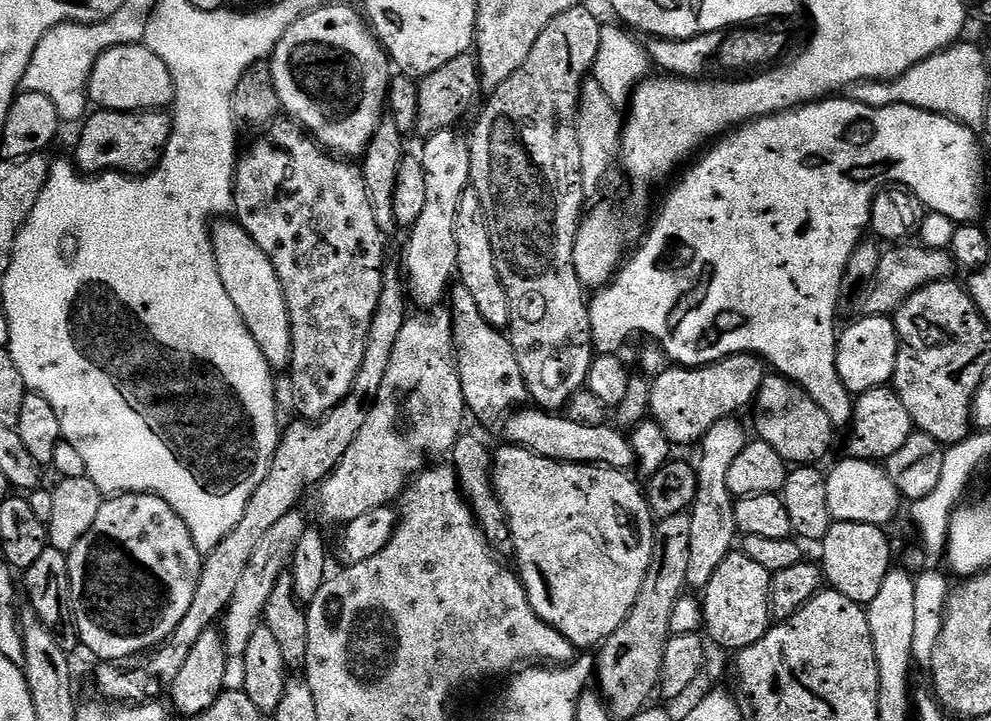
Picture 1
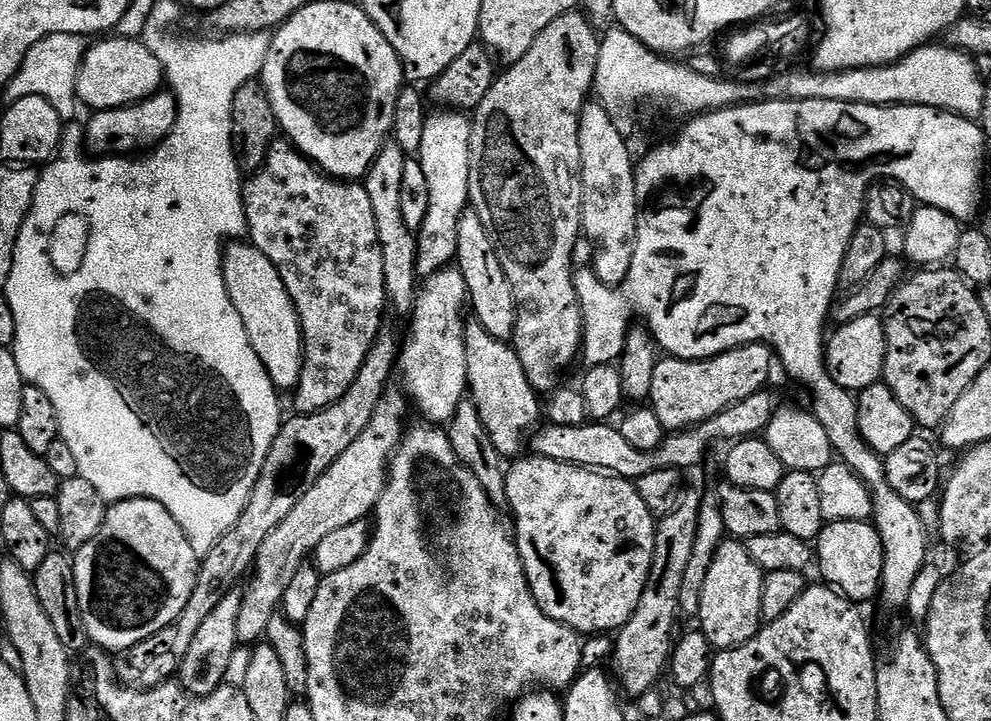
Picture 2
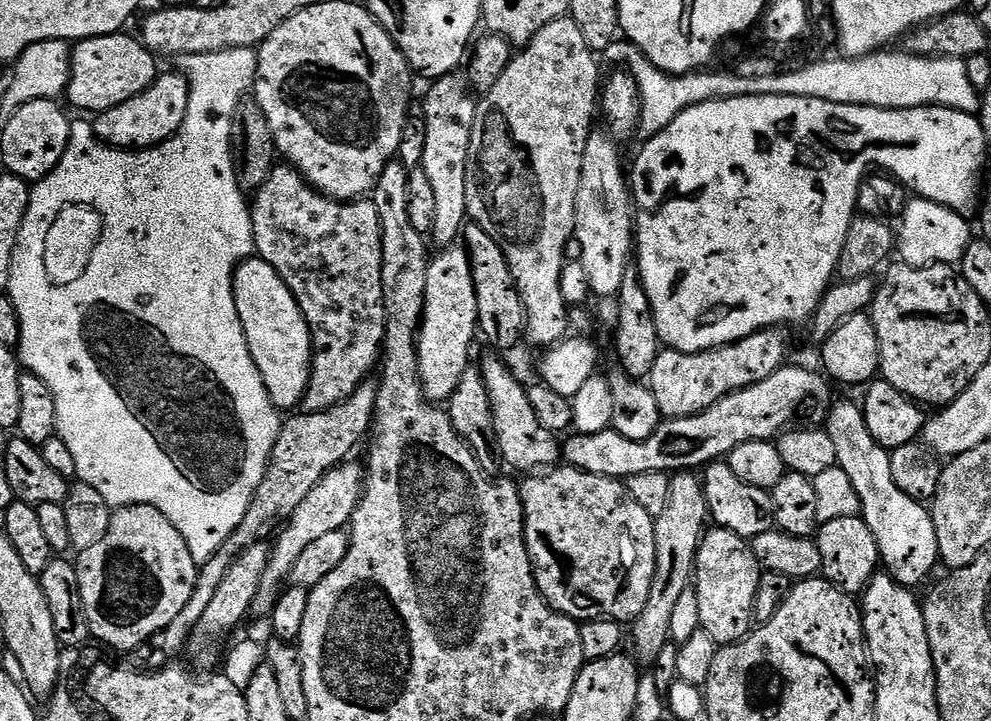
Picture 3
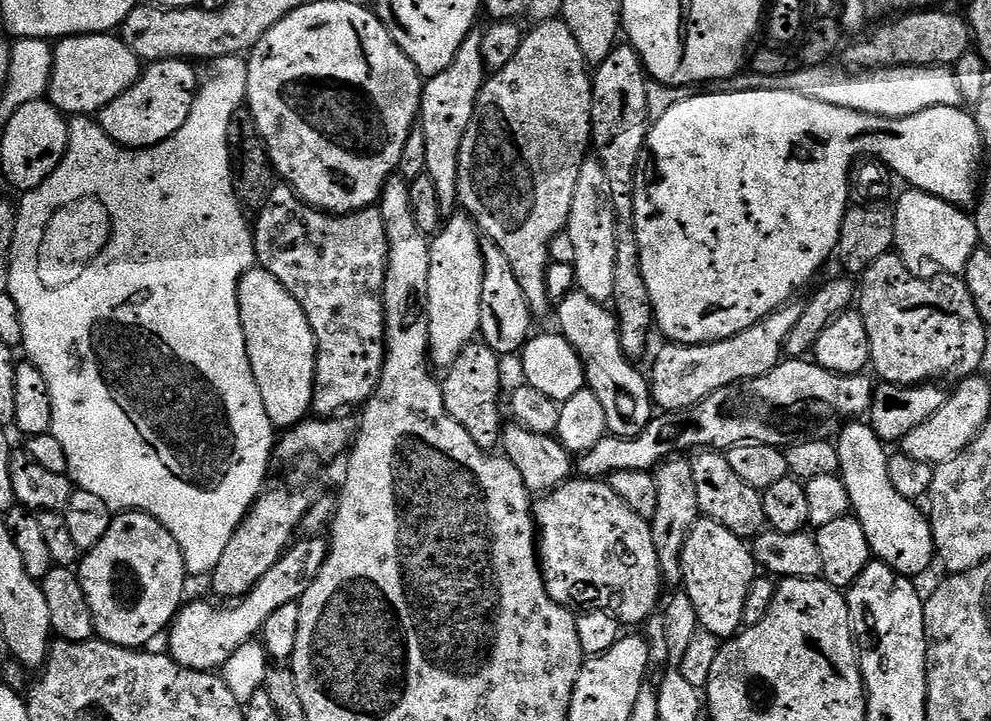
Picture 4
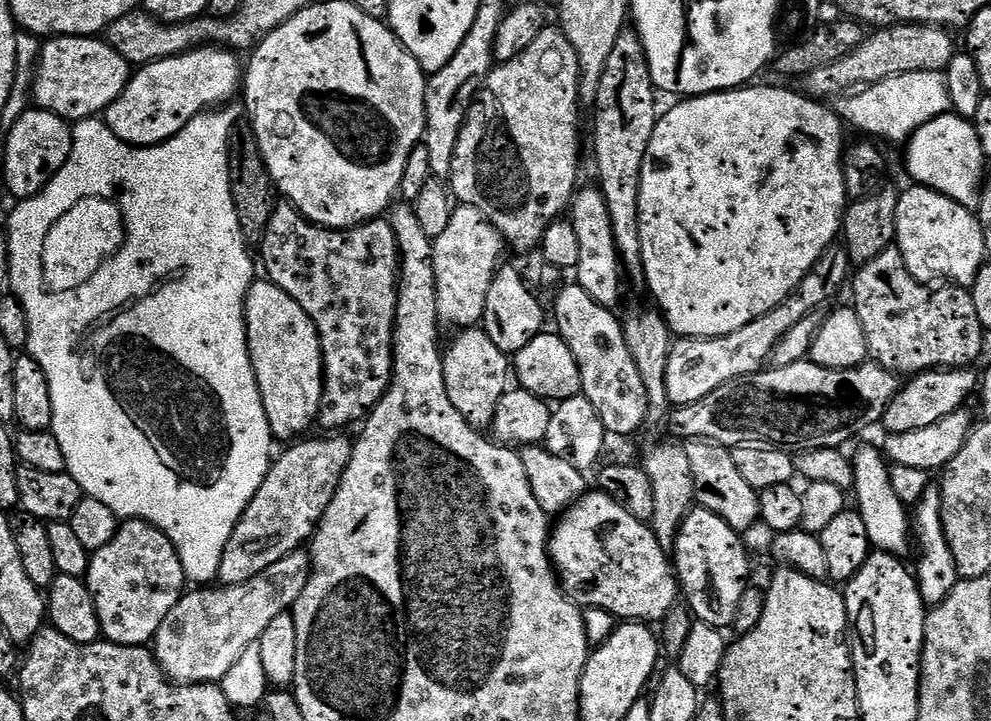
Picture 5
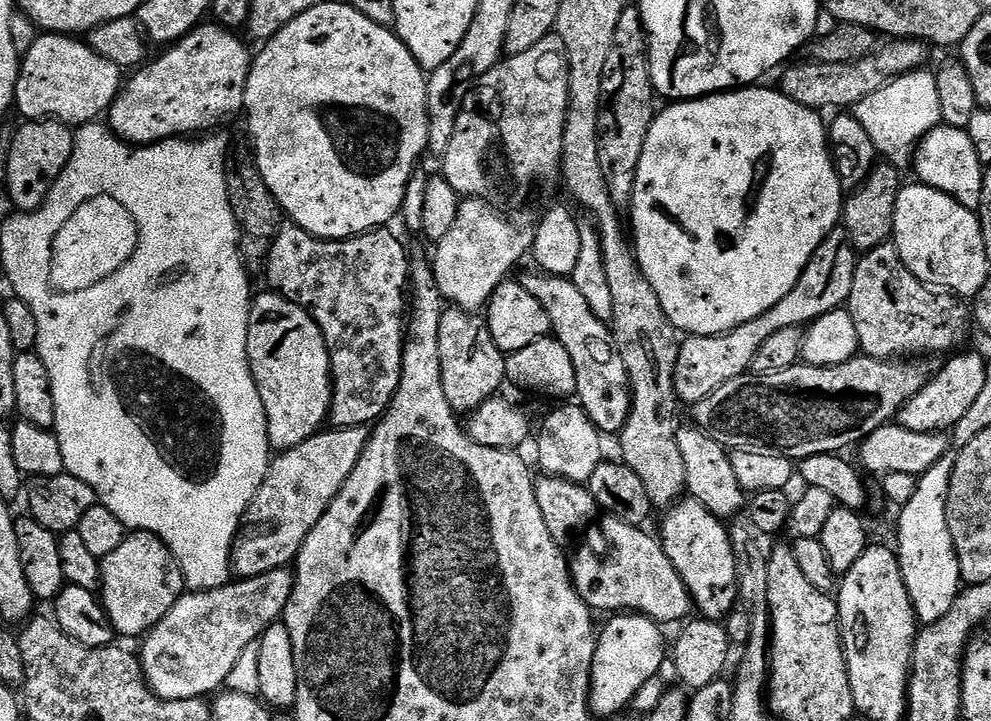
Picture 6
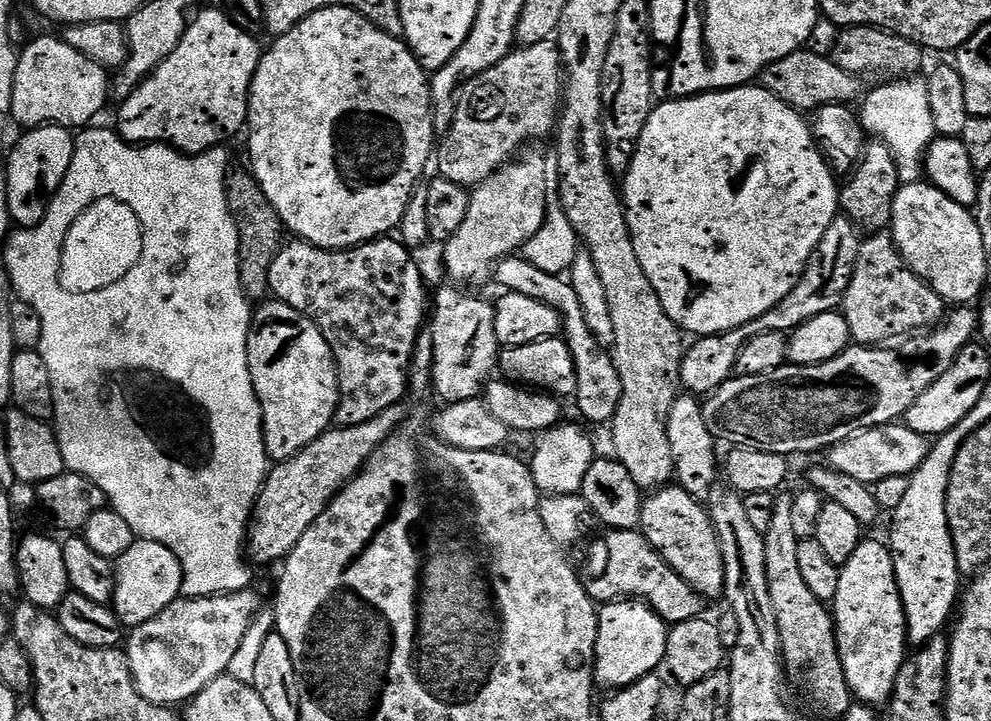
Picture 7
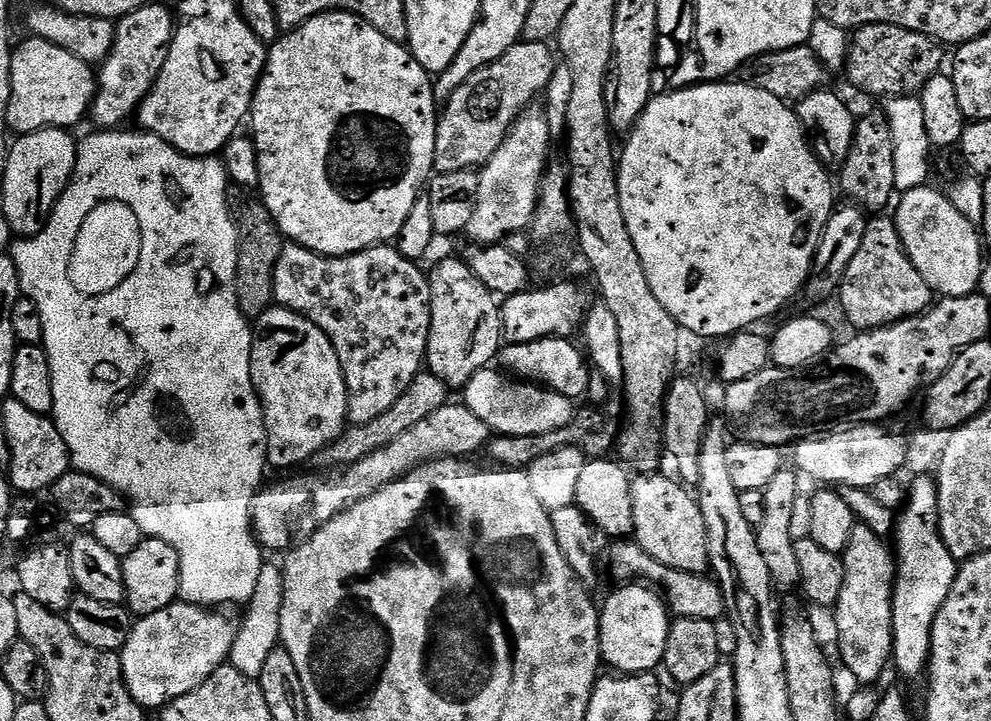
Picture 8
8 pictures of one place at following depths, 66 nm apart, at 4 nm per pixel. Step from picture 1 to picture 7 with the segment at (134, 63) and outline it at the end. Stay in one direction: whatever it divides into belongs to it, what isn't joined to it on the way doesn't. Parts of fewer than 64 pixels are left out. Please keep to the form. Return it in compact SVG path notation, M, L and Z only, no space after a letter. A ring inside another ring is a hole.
M37 35L29 44L23 45L16 62L11 119L15 123L17 120L24 130L43 128L46 124L58 124L69 130L80 130L95 121L92 119L103 110L108 96L110 100L109 69L98 66L98 62L90 62L86 54L78 54L78 50L74 50L74 46L70 46L59 35Z

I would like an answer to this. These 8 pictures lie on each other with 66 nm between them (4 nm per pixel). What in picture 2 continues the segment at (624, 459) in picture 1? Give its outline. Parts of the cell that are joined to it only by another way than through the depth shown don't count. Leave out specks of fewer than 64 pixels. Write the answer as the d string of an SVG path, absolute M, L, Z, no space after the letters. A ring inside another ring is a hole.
M765 390L750 394L750 398L742 398L742 402L730 406L722 414L702 422L696 428L685 428L682 432L665 435L664 442L653 452L643 452L638 450L638 446L630 446L630 442L622 438L619 427L608 422L589 422L582 426L548 424L541 427L531 437L530 448L538 456L545 456L567 464L576 464L579 468L595 468L633 482L659 468L689 470L688 468L694 467L695 464L702 463L708 447L718 443L719 440L735 442L759 437L767 428L773 412L778 407L777 401L772 401L770 392Z

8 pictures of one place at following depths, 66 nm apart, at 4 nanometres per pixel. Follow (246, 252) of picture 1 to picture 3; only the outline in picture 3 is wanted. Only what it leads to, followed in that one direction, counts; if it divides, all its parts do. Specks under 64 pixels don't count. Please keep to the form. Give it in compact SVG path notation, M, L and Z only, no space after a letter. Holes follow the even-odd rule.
M249 258L239 264L232 276L232 289L250 358L254 358L258 374L262 374L262 382L274 406L277 410L299 409L312 376L312 331L294 294L286 282L282 282L278 270L259 258Z

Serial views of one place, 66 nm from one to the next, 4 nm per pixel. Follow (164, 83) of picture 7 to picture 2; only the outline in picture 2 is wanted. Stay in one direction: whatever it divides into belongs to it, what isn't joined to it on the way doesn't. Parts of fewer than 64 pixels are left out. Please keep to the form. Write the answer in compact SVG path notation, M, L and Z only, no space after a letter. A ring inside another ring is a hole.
M161 90L125 108L96 110L86 120L86 148L97 157L144 154L162 143L172 132L178 105L171 91Z

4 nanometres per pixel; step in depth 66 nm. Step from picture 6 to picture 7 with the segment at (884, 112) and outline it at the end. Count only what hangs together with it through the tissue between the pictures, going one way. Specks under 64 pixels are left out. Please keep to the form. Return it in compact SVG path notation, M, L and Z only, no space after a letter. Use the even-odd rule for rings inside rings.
M896 78L884 83L888 84L863 97L864 105L858 108L860 123L869 137L890 146L901 185L918 183L926 172L927 150L932 141L937 139L934 114L930 110L928 81L924 78Z

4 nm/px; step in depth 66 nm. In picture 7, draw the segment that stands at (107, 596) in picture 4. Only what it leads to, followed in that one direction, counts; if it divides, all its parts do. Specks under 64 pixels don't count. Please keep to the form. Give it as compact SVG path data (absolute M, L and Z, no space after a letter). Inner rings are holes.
M137 539L126 554L114 561L116 572L116 589L111 607L116 617L131 630L150 622L150 618L158 618L166 606L181 599L184 591L184 571L180 559L162 542Z

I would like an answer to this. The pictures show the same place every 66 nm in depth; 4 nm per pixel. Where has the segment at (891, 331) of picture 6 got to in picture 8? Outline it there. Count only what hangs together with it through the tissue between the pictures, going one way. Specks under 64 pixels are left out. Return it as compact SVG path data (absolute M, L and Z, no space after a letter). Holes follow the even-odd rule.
M880 214L869 219L866 226L866 238L862 238L862 247L858 254L854 254L850 266L846 269L844 281L840 284L838 301L844 307L844 316L856 327L856 330L871 330L873 328L885 328L887 324L897 324L899 320L908 320L912 316L921 316L928 311L934 303L934 293L930 286L923 281L914 268L913 262L904 252L903 244L899 240L895 219Z

